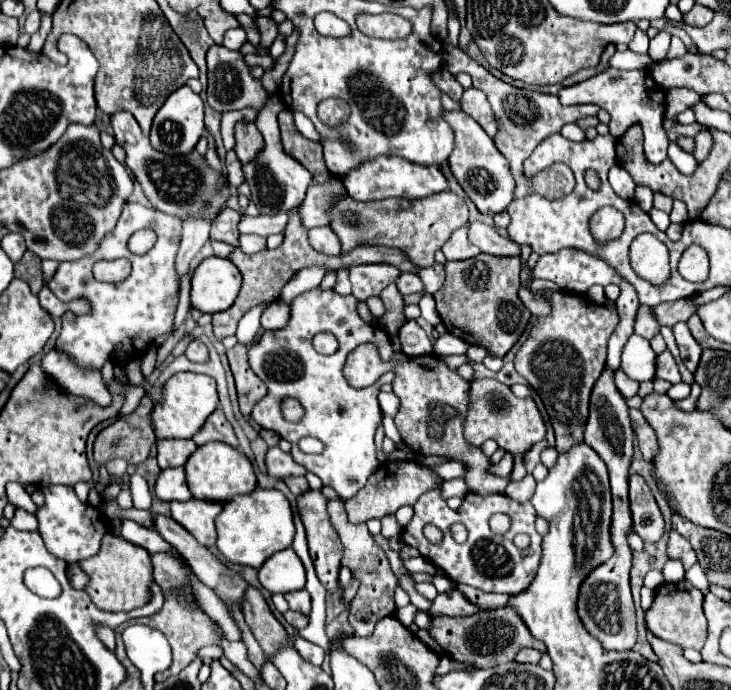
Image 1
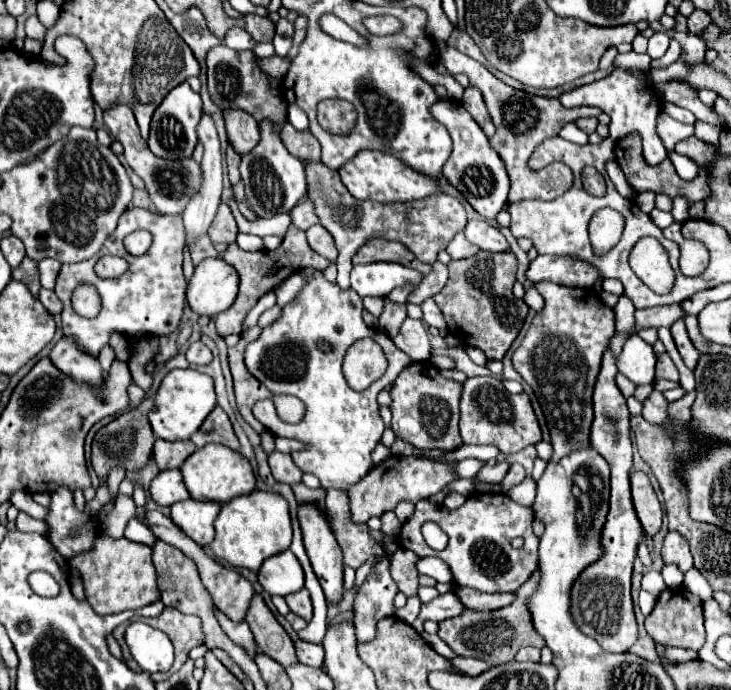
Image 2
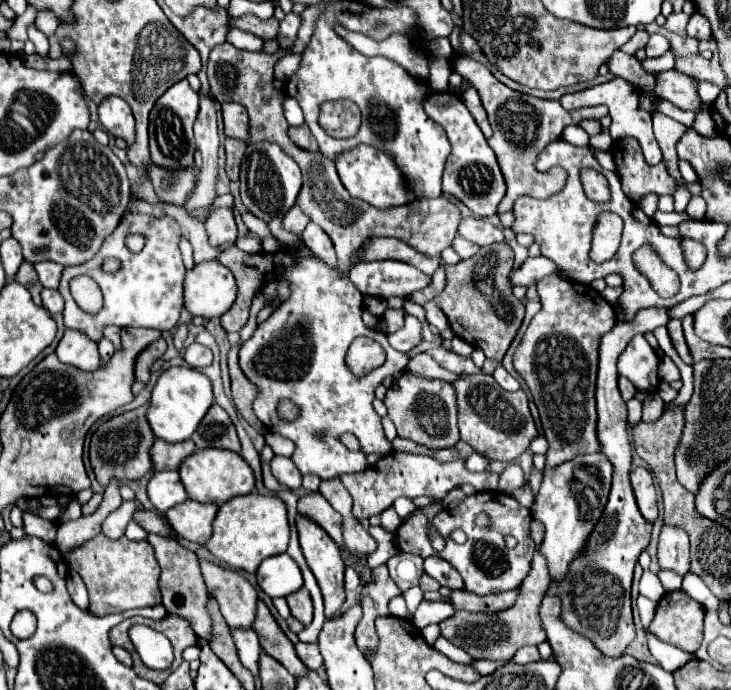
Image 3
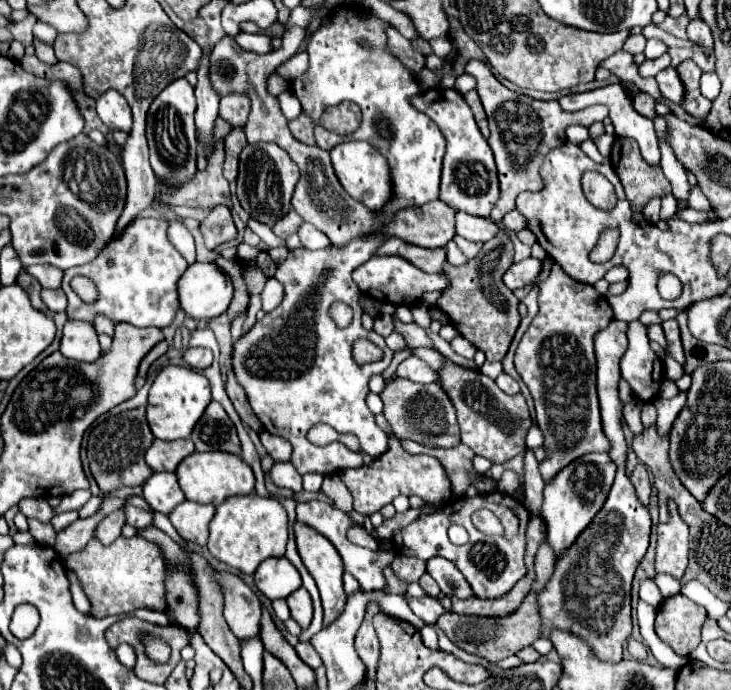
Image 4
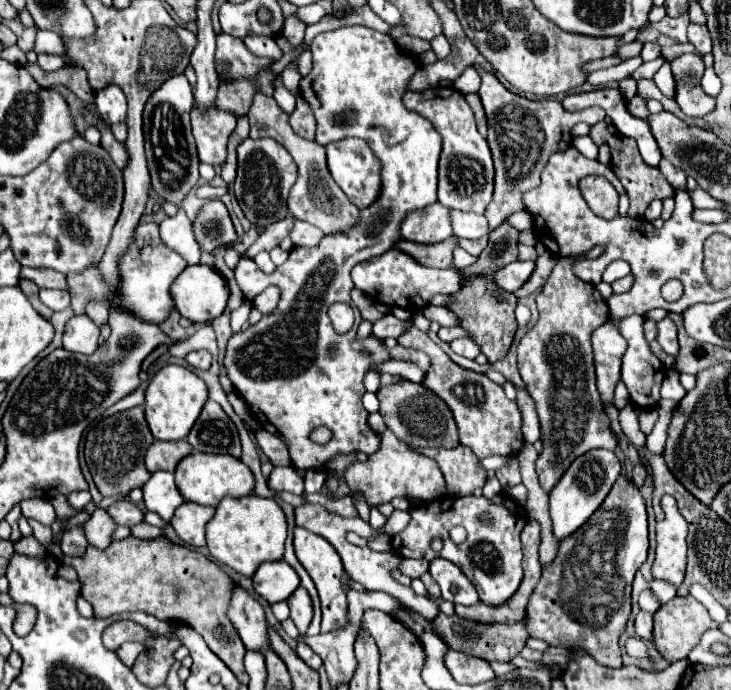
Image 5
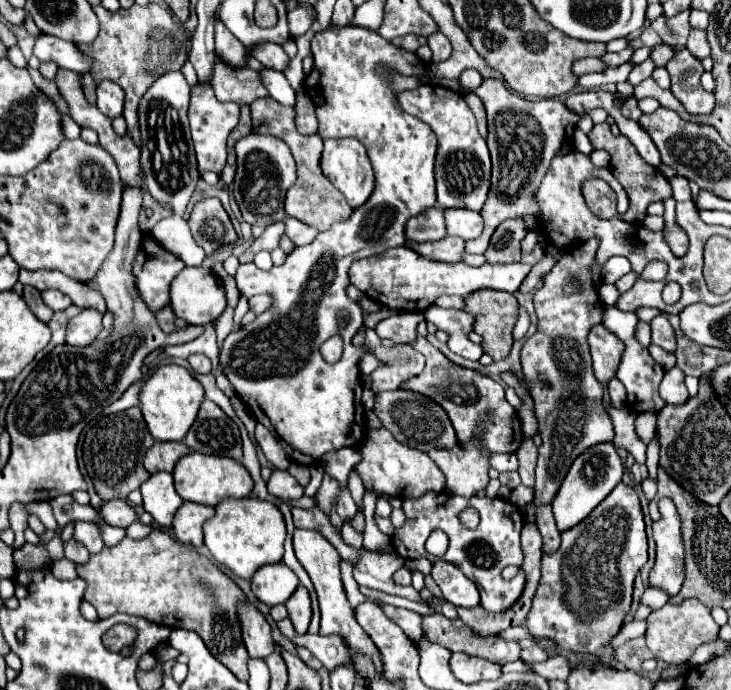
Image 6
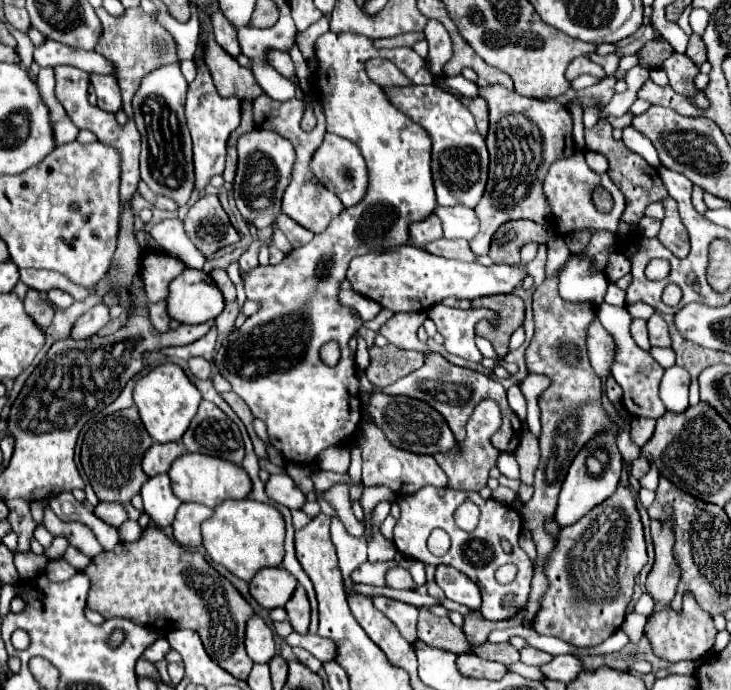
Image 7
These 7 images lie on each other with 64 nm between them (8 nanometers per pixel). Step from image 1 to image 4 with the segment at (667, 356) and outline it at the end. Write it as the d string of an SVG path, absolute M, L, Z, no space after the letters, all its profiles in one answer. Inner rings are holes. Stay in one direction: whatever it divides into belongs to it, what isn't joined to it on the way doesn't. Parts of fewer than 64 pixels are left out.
M668 356L668 358L664 360L664 376L666 376L666 378L672 378L672 380L678 380L682 374L684 374L684 368L682 368L674 358Z

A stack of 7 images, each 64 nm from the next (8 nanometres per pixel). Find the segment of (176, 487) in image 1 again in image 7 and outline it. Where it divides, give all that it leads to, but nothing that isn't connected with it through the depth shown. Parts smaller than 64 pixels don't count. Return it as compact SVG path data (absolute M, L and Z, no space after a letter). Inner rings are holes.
M160 474L154 478L148 478L148 482L142 486L142 500L146 514L156 522L156 526L164 528L170 526L174 520L174 514L178 506L182 504L170 488L168 474Z

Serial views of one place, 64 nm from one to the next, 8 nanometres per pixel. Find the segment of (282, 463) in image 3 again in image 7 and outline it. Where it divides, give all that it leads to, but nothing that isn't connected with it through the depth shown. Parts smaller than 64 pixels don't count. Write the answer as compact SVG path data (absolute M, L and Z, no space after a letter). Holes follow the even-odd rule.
M272 474L266 482L266 494L270 500L290 510L302 510L302 506L306 504L306 496L288 474Z

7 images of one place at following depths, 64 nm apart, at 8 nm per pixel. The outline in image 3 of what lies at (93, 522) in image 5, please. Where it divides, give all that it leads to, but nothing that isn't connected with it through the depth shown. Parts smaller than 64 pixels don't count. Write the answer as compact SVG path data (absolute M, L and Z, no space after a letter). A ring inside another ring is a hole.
M122 502L122 506L118 510L114 510L102 524L102 534L108 536L110 540L116 540L120 536L124 536L124 530L128 526L128 522L132 520L136 506L134 502Z

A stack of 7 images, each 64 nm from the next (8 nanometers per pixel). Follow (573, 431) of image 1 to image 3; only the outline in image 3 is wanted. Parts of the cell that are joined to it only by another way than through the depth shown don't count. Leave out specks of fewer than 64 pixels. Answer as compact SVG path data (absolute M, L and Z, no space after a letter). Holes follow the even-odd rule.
M560 274L546 276L536 286L542 308L532 318L514 352L514 370L524 378L538 406L542 430L548 440L544 470L550 470L580 454L600 452L594 398L598 342L616 324L616 312L592 286L576 284Z

